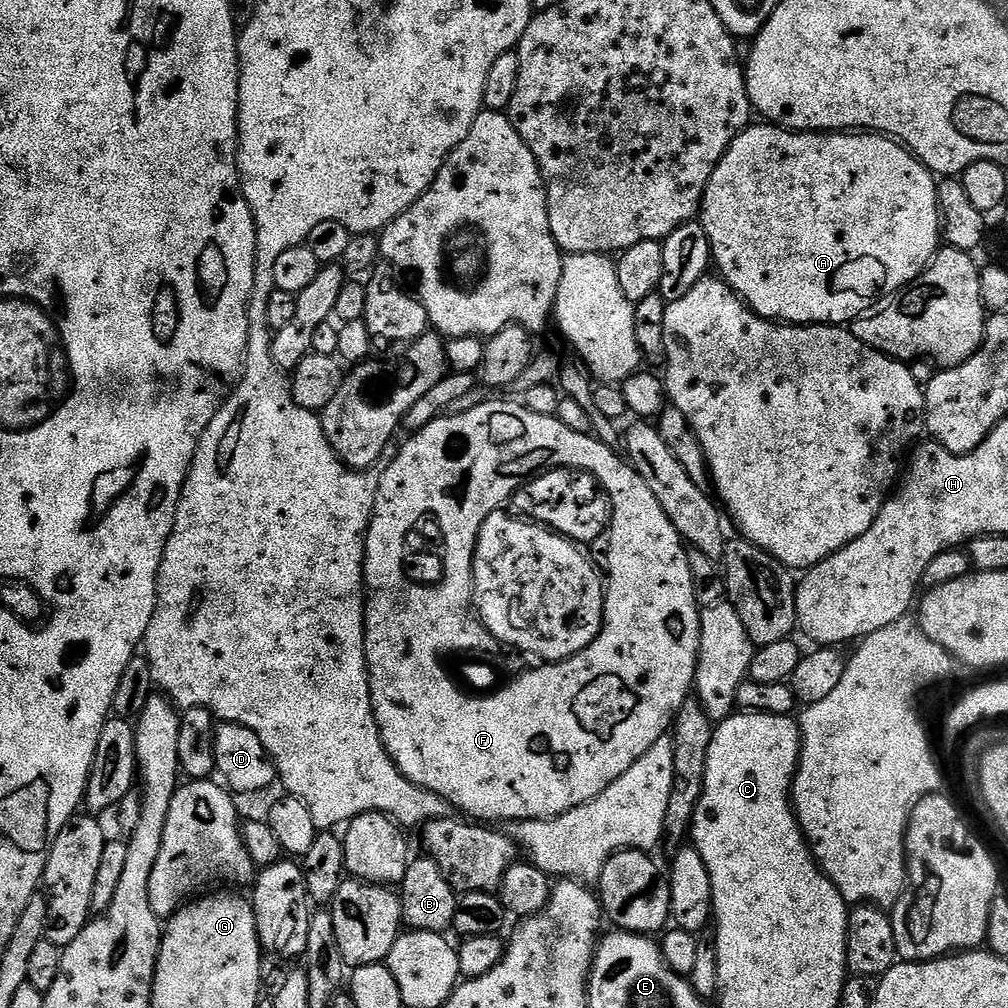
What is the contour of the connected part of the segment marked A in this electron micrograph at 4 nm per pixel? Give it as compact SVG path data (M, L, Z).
M760 122L760 125L749 126L743 132L738 134L738 138L734 138L732 145L726 150L726 154L722 158L722 162L718 162L718 166L714 170L714 174L710 174L710 182L706 186L706 194L704 200L700 203L698 213L698 223L706 230L706 234L710 238L710 246L712 247L712 264L721 280L727 282L732 289L740 295L740 299L748 305L752 311L757 312L762 318L767 320L775 320L782 324L834 324L837 326L851 325L853 320L859 316L865 315L877 307L881 302L887 301L889 298L897 295L901 290L914 283L923 272L928 269L928 265L932 263L937 252L942 247L942 229L940 227L940 211L938 210L938 198L936 197L936 189L938 180L923 162L916 159L903 144L883 135L883 134L849 134L848 132L793 132L787 128L773 126L767 122Z

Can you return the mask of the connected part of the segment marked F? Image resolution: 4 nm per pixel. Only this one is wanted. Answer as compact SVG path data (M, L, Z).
M488 400L485 404L476 404L457 416L452 414L440 414L433 418L426 427L419 432L413 432L407 438L408 441L400 448L400 453L392 460L392 465L378 476L376 486L376 501L374 508L433 508L444 519L448 528L460 528L470 530L479 534L479 530L488 514L497 509L497 505L509 497L523 479L530 479L536 472L547 464L580 464L580 468L592 468L608 488L612 488L612 496L616 496L615 523L610 526L604 540L601 541L601 561L606 566L606 587L604 589L604 621L601 633L594 650L590 650L581 660L571 660L560 664L560 668L544 668L537 676L524 676L523 682L511 684L508 692L500 692L499 698L494 700L464 700L448 680L444 680L443 674L438 674L436 668L436 654L440 646L446 644L458 644L464 636L460 636L460 628L452 628L452 620L440 618L432 614L434 602L428 602L428 598L420 596L422 588L411 588L404 585L404 575L396 570L395 556L404 556L404 536L400 536L400 544L394 550L384 544L384 550L370 566L370 576L364 578L364 590L366 599L364 601L364 653L368 663L368 681L370 682L370 694L372 695L372 709L374 718L378 722L378 730L390 758L398 766L398 770L412 784L422 786L434 794L438 794L453 809L456 808L465 817L476 822L496 822L492 820L504 820L503 822L519 822L521 820L549 820L563 812L574 810L586 802L590 802L598 794L606 790L634 762L638 762L658 742L658 738L669 735L670 729L679 714L679 708L690 697L696 682L696 663L698 662L698 650L700 649L700 609L701 605L696 598L696 580L690 574L690 562L688 561L688 548L682 543L680 532L666 518L666 510L654 498L650 486L642 482L642 478L634 471L623 455L618 455L617 449L607 448L602 442L596 440L595 436L586 432L575 432L570 430L555 415L543 416L540 412L531 412L520 404L511 404L508 400Z

